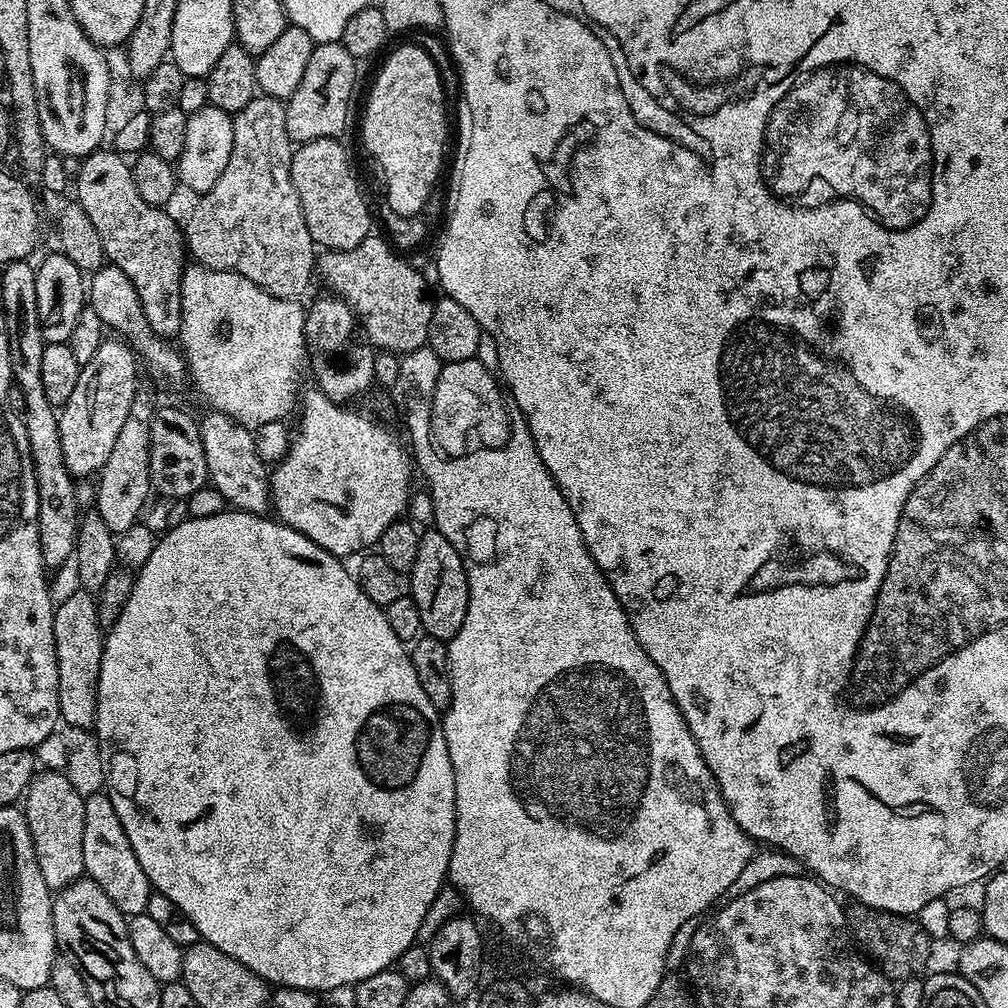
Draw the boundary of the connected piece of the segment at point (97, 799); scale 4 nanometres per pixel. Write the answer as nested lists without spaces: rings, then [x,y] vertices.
[[[99,791],[93,796],[84,796],[85,830],[82,849],[87,879],[100,887],[102,894],[106,894],[106,898],[110,898],[114,906],[118,906],[125,918],[145,915],[154,891],[152,883],[146,878],[146,870],[138,866],[134,846],[130,846],[130,838],[126,838],[126,830],[122,830],[122,822],[118,819],[118,810],[114,810],[114,802],[110,802],[107,791]]]

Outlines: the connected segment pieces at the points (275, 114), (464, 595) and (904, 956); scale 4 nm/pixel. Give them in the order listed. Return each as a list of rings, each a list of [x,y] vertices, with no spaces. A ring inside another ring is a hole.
[[[257,94],[250,102],[246,102],[246,106],[242,106],[240,112],[233,115],[232,121],[234,122],[234,150],[230,150],[230,162],[226,162],[226,170],[222,170],[218,182],[214,182],[212,189],[197,199],[200,201],[193,206],[192,213],[188,216],[188,225],[186,223],[183,225],[182,231],[187,255],[204,268],[242,274],[242,278],[250,278],[250,282],[254,282],[262,290],[266,290],[283,300],[295,300],[303,297],[302,294],[307,290],[312,276],[314,280],[314,269],[318,264],[318,252],[310,238],[310,230],[306,230],[306,218],[302,218],[302,206],[298,202],[298,194],[294,190],[290,178],[290,162],[294,151],[294,141],[290,139],[286,130],[286,107],[281,101],[275,100],[273,96]]]
[[[420,532],[418,558],[410,573],[410,595],[422,618],[423,635],[447,642],[454,638],[454,634],[458,634],[458,630],[462,630],[468,609],[468,575],[458,550],[450,546],[441,532]]]
[[[855,902],[845,907],[844,917],[855,947],[880,969],[883,976],[887,976],[893,982],[899,982],[919,977],[925,971],[932,937],[926,934],[919,919],[899,916],[893,912],[878,910]]]

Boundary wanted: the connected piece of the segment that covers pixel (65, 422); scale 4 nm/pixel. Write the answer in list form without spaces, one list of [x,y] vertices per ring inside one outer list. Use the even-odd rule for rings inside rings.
[[[105,338],[102,346],[82,365],[78,374],[78,386],[74,394],[59,409],[58,434],[62,438],[62,458],[66,458],[66,470],[73,478],[92,478],[110,458],[114,441],[133,415],[138,403],[136,383],[140,372],[136,369],[136,356],[128,344],[120,340]]]

